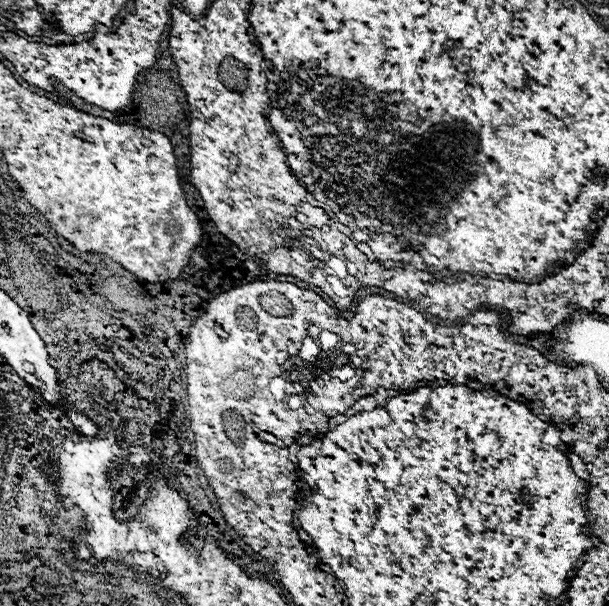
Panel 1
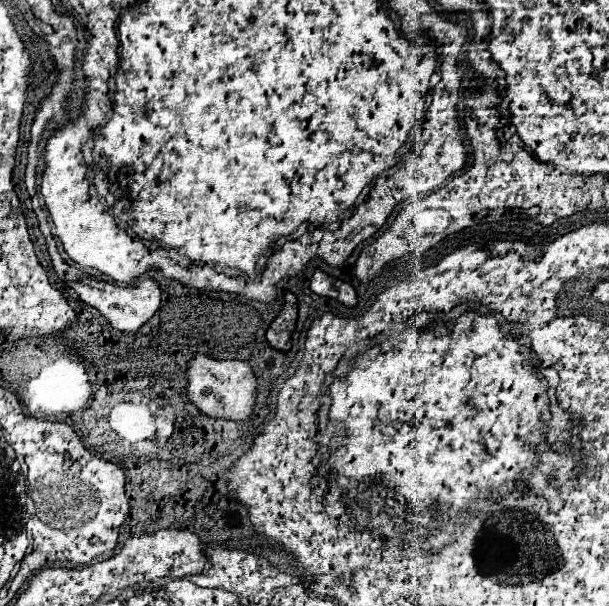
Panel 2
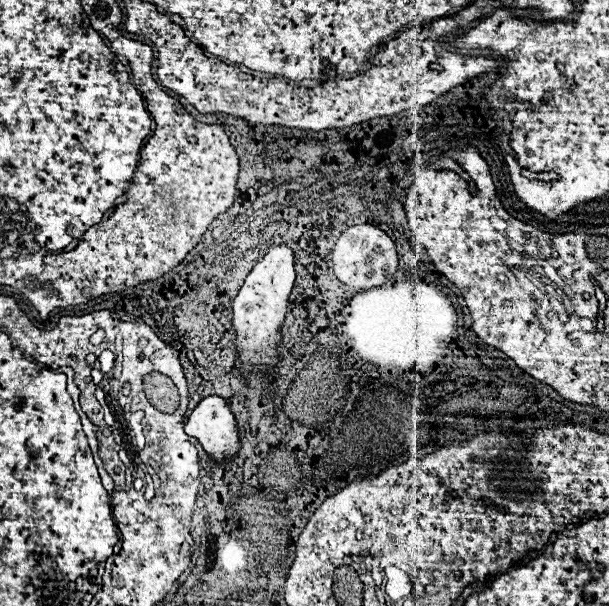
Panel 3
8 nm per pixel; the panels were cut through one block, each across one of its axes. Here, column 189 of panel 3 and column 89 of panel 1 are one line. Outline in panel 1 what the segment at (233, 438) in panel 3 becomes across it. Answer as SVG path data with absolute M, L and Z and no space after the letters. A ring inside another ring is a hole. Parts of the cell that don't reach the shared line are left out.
M68 412L68 418L72 420L72 424L74 424L74 430L76 432L80 432L80 434L88 434L88 436L92 436L92 434L96 434L100 428L98 428L98 424L94 424L94 420L90 418L90 416L86 416L86 414L80 414L80 412Z

